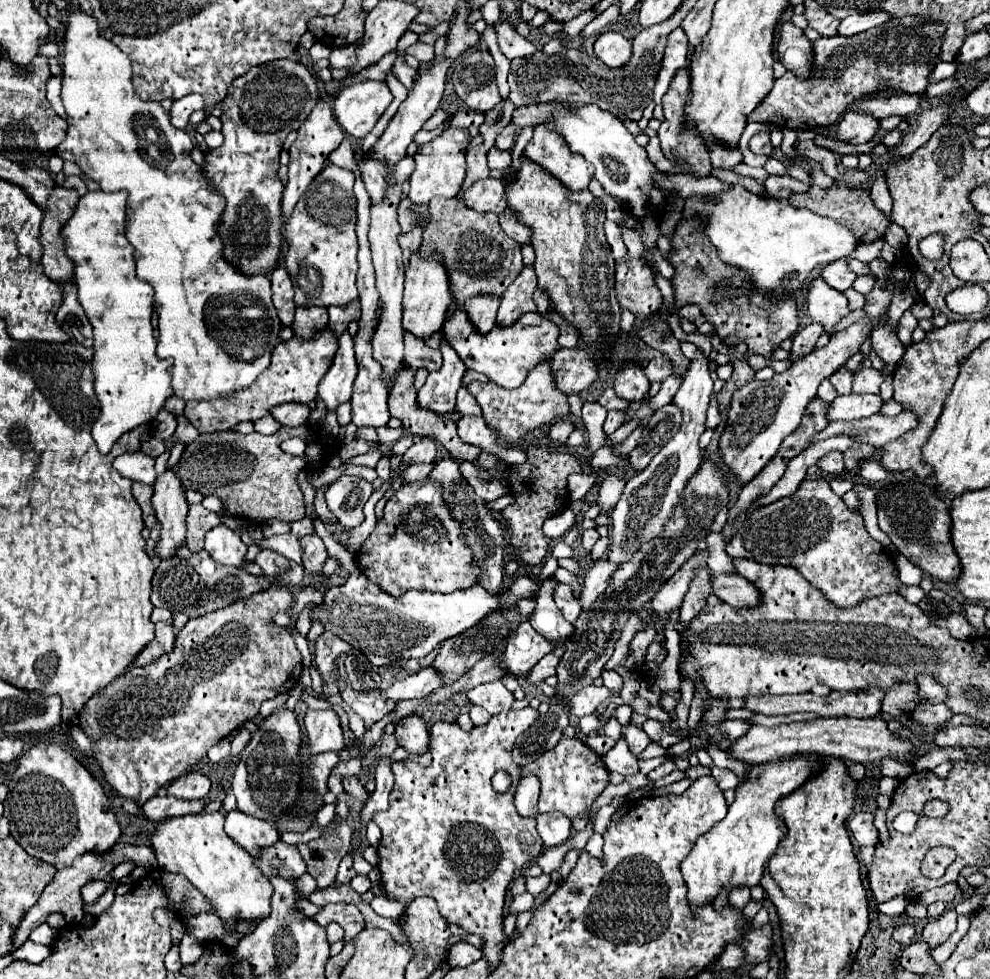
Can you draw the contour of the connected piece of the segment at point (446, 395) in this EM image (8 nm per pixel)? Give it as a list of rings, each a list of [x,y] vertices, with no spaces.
[[[441,341],[439,351],[443,353],[443,365],[441,369],[429,373],[427,383],[417,391],[417,401],[423,409],[447,415],[455,411],[455,395],[467,367],[447,341]]]

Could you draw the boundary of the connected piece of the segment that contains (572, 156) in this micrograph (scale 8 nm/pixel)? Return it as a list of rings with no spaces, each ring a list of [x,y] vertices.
[[[545,123],[537,125],[523,153],[531,161],[537,161],[541,167],[549,169],[551,175],[573,191],[585,189],[593,175],[593,165],[589,165],[589,161],[585,161],[579,153],[573,153],[559,133],[545,129]]]

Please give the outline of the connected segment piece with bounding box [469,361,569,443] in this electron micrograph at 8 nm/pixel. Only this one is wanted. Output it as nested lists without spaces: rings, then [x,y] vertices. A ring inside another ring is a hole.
[[[541,361],[533,371],[529,371],[529,377],[523,381],[517,389],[503,389],[495,383],[481,383],[471,381],[469,391],[477,399],[477,403],[483,409],[483,419],[487,421],[489,429],[497,433],[497,437],[503,437],[507,443],[517,443],[521,437],[529,435],[531,431],[551,425],[557,419],[563,419],[563,415],[569,415],[569,403],[565,393],[557,389],[557,383],[553,383],[553,373],[549,371],[549,361]]]

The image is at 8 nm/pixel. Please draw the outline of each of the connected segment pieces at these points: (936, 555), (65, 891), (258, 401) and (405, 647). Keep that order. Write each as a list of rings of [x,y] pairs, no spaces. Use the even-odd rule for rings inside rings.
[[[913,477],[909,481],[883,485],[877,497],[877,513],[879,527],[889,535],[899,553],[903,553],[911,563],[939,581],[957,581],[961,575],[961,563],[951,541],[953,521],[949,517],[949,507],[939,499],[935,487],[929,481]]]
[[[117,845],[117,847],[113,847],[111,851],[107,851],[105,855],[101,855],[101,857],[95,857],[95,853],[85,853],[85,855],[77,857],[77,861],[73,861],[71,867],[61,869],[61,871],[55,875],[55,879],[45,887],[45,893],[41,893],[41,897],[39,897],[39,901],[33,905],[33,909],[29,909],[29,911],[25,913],[21,925],[19,925],[17,931],[15,931],[15,947],[21,947],[21,945],[29,939],[29,933],[31,933],[35,927],[39,927],[41,923],[45,923],[47,917],[49,917],[51,913],[55,913],[55,911],[63,911],[67,923],[81,923],[81,919],[83,919],[83,915],[85,915],[85,911],[83,911],[83,899],[81,899],[81,889],[83,889],[83,885],[87,885],[87,883],[91,883],[91,881],[107,879],[107,873],[109,873],[115,865],[119,865],[119,863],[123,863],[123,861],[129,861],[129,859],[133,859],[139,867],[145,867],[145,869],[149,869],[149,871],[157,869],[155,853],[153,853],[151,847],[145,847],[145,845],[141,845],[141,847],[137,847],[137,845]]]
[[[325,329],[317,337],[305,341],[299,337],[293,337],[285,343],[279,343],[271,355],[271,365],[257,381],[243,391],[235,391],[227,399],[217,401],[189,401],[185,407],[185,417],[191,421],[191,425],[199,433],[215,433],[215,431],[229,431],[241,421],[257,421],[275,405],[281,405],[283,401],[295,401],[305,399],[305,403],[313,401],[317,397],[317,385],[329,371],[329,365],[333,363],[337,351],[337,337]]]
[[[353,571],[349,581],[339,587],[329,587],[323,593],[323,603],[311,607],[311,623],[319,621],[327,631],[361,649],[373,665],[387,665],[397,659],[419,659],[429,655],[437,645],[477,625],[487,613],[497,609],[513,609],[519,599],[531,597],[537,585],[529,577],[519,577],[503,595],[491,595],[481,585],[457,593],[441,595],[429,591],[407,591],[401,597],[385,593],[373,585],[361,571]]]

